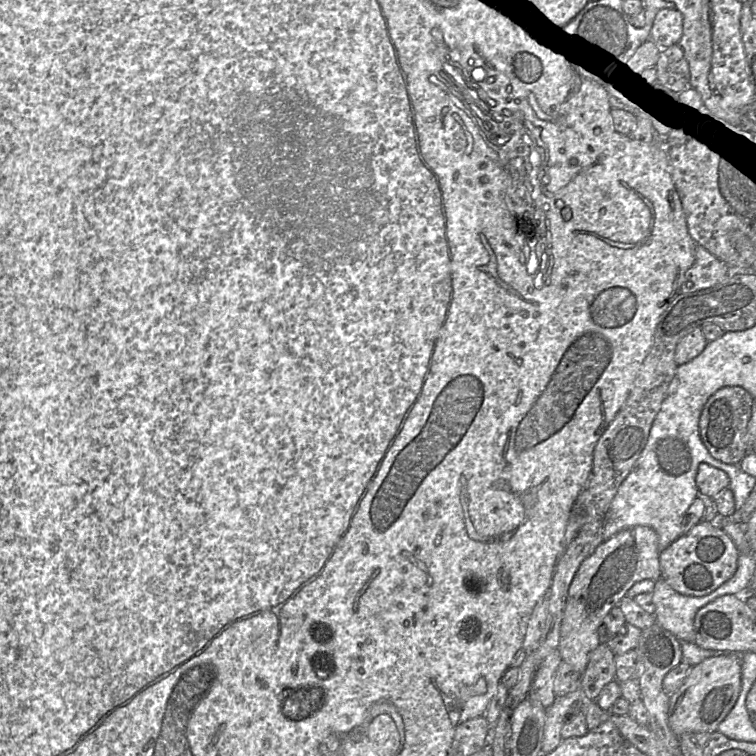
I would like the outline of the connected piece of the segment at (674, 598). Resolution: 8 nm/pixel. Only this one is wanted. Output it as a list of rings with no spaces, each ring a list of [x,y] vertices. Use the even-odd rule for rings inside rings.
[[[664,578],[655,581],[653,601],[655,604],[655,623],[671,632],[682,643],[694,643],[697,611],[718,598],[717,589],[708,595],[685,596],[670,587]]]

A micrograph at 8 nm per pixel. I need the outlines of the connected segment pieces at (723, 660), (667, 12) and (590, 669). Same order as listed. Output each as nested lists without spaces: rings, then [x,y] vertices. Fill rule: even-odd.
[[[723,652],[692,666],[679,689],[670,694],[669,726],[680,737],[689,732],[717,731],[719,724],[735,705],[742,686],[739,653]]]
[[[663,8],[655,16],[650,39],[661,49],[677,44],[683,34],[683,16],[676,8]]]
[[[600,643],[589,655],[582,674],[581,689],[586,701],[595,701],[602,689],[616,677],[615,655],[607,643]]]

